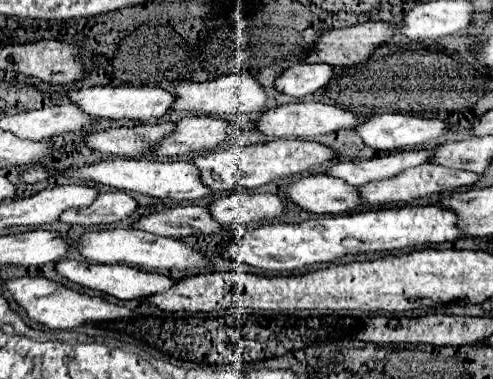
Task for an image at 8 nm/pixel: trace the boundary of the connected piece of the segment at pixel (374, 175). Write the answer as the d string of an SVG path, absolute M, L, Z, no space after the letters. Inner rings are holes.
M403 150L395 154L385 154L365 162L339 162L327 168L327 174L339 176L349 184L369 184L375 180L389 180L407 168L415 168L433 160L433 150Z

